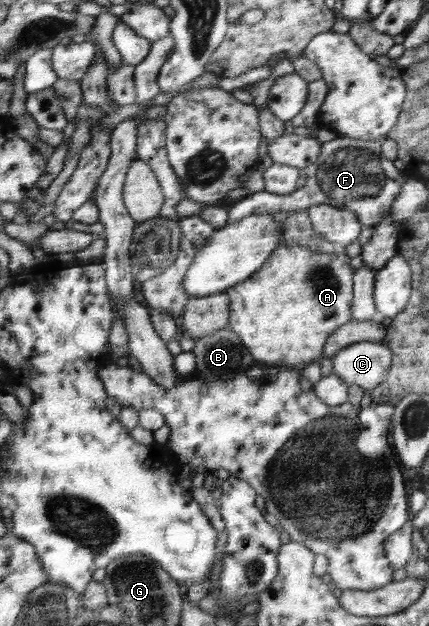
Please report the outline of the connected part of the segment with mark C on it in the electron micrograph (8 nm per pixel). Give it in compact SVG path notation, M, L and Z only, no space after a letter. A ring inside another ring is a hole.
M362 341L342 348L331 357L331 361L333 362L333 374L336 374L349 386L362 387L364 394L361 402L368 403L372 401L369 396L370 392L385 383L389 369L393 367L393 352L388 345L382 342Z

